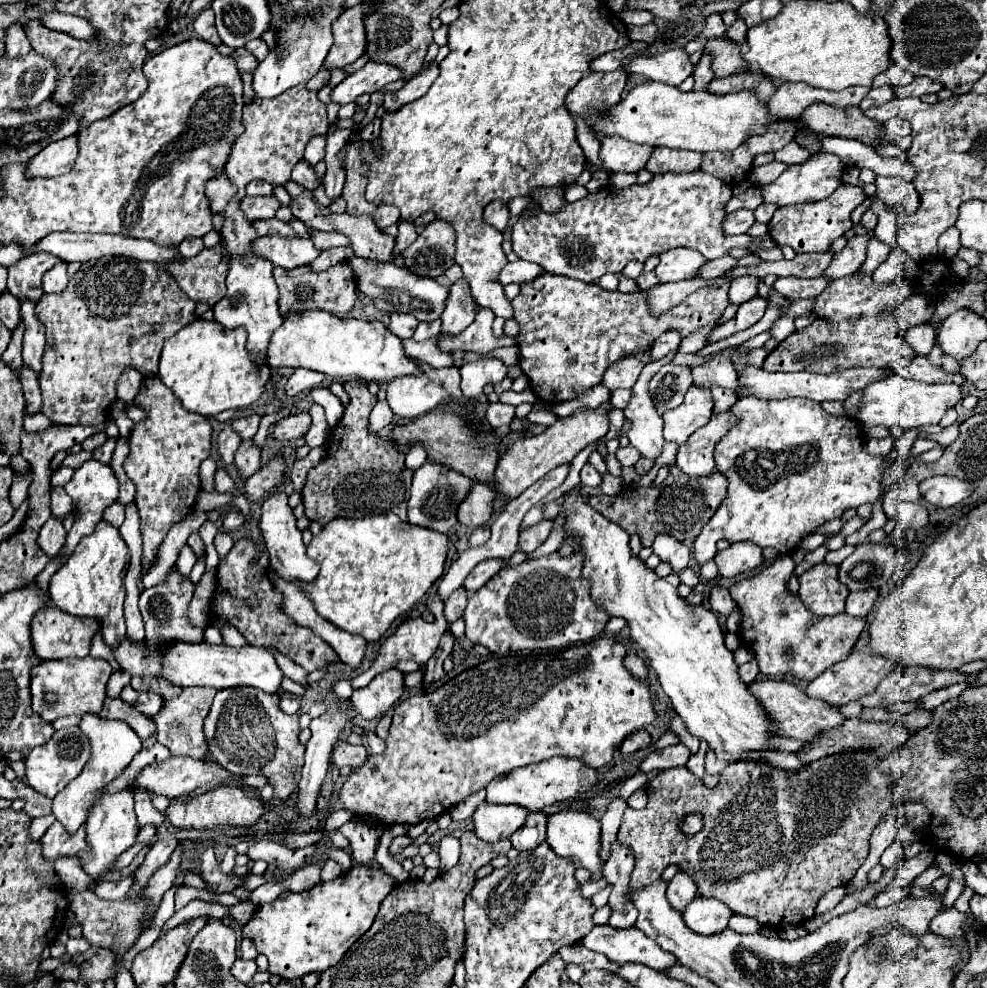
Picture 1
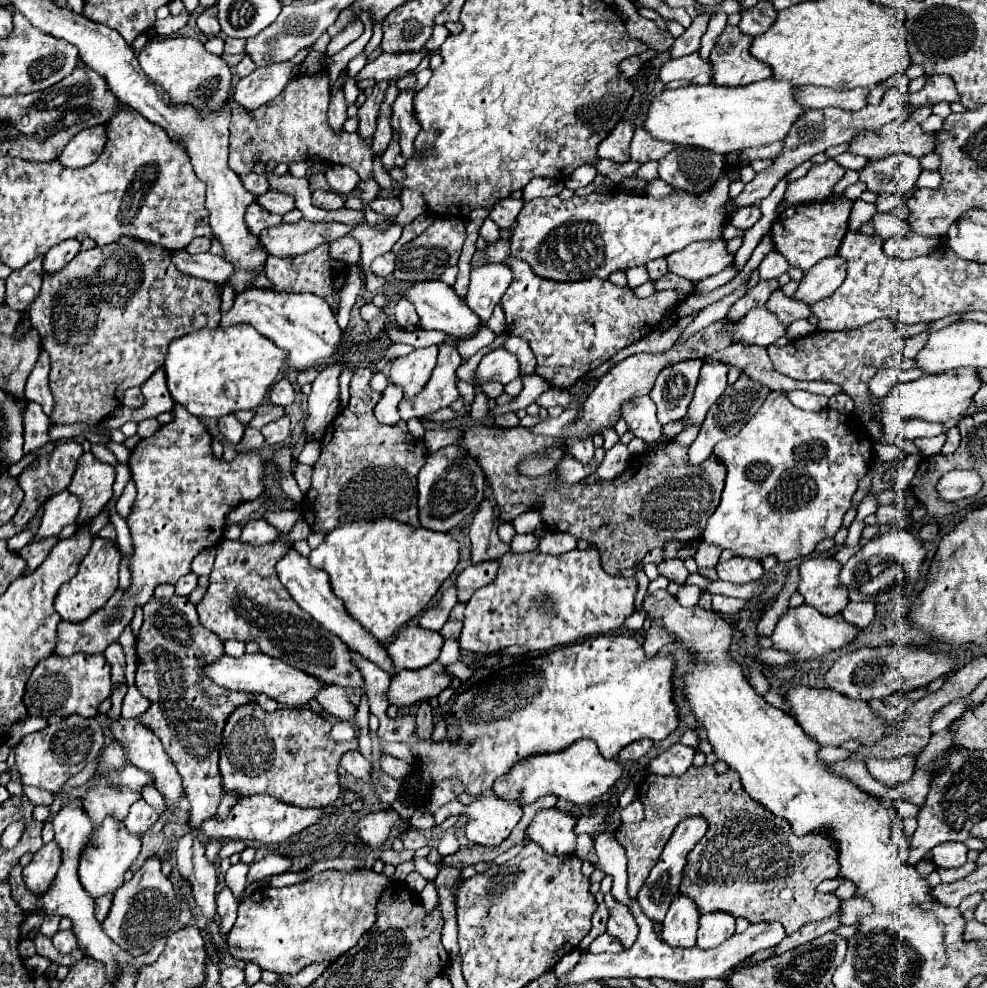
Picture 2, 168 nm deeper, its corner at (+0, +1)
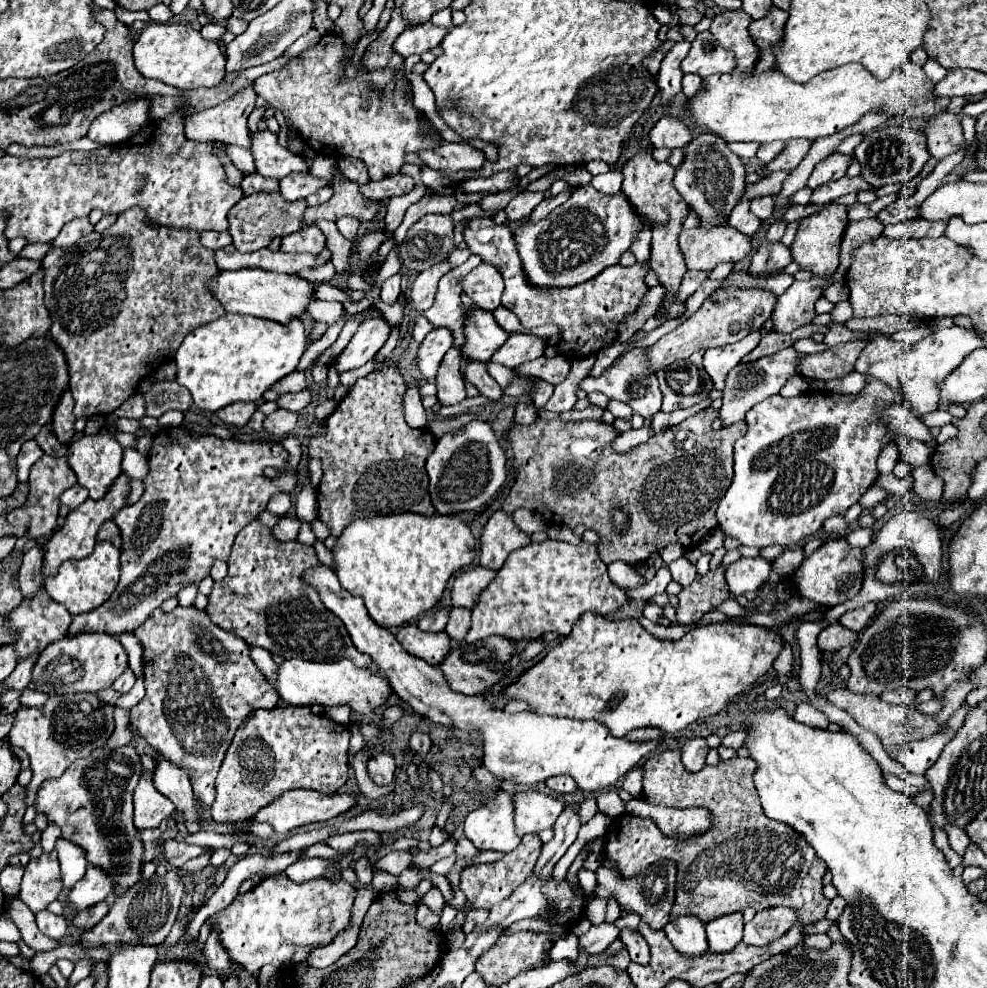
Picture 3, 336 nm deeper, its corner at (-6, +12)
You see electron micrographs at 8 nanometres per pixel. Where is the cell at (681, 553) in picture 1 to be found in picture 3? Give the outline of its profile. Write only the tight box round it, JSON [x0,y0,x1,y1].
[669,557,697,587]

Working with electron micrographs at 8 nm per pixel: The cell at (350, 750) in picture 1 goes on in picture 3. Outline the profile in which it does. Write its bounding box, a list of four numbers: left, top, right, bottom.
[367,753,395,785]

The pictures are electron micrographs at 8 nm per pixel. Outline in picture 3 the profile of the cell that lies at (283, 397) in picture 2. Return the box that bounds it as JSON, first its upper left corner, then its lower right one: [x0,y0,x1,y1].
[263,371,307,401]

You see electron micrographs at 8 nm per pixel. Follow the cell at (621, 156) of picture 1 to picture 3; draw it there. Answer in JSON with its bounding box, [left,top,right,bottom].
[649,117,691,147]

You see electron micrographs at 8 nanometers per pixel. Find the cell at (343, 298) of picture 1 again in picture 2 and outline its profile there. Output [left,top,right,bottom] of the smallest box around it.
[265,244,347,298]

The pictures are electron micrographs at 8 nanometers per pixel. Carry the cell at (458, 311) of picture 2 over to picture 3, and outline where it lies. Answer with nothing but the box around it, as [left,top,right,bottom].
[463,307,509,363]

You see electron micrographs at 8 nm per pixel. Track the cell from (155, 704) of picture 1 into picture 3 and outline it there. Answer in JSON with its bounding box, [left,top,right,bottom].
[117,677,145,709]

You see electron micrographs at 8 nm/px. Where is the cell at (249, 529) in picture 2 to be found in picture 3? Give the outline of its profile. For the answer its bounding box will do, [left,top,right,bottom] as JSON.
[271,517,299,541]

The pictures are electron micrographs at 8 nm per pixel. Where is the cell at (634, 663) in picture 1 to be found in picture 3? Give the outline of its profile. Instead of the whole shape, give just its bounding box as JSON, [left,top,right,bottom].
[677,565,729,623]

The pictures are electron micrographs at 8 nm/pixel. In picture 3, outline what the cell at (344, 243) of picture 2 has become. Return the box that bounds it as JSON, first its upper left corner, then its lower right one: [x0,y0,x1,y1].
[337,217,359,241]

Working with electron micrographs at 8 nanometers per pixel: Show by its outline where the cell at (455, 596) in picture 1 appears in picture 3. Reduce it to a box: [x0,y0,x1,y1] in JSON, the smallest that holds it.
[445,607,471,641]

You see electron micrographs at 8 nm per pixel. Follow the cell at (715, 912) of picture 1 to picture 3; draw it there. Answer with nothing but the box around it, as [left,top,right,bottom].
[705,913,743,953]

